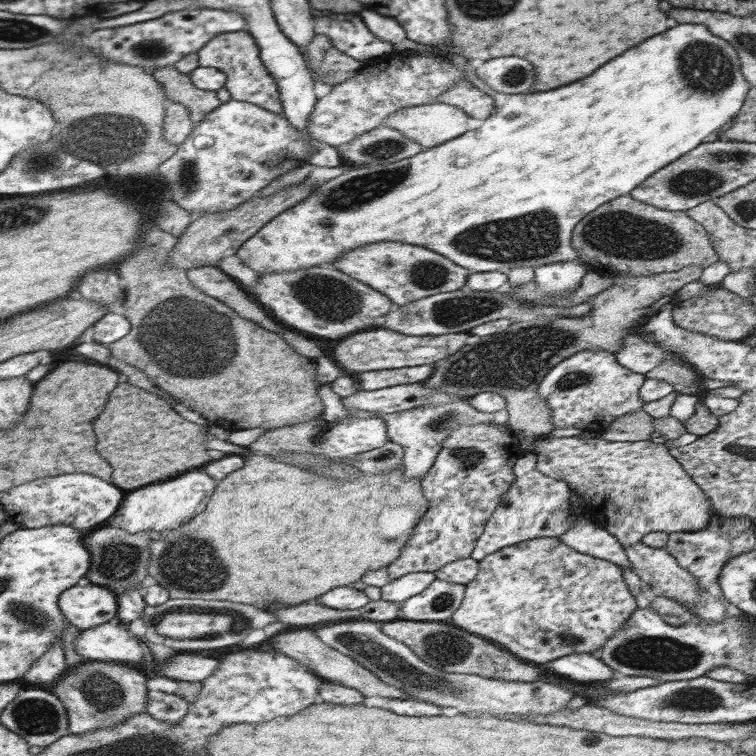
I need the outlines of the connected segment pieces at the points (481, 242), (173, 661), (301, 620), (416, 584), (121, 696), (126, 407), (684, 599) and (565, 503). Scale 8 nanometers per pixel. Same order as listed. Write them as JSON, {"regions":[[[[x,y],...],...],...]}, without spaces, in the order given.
{"regions":[[[[677,24],[673,28],[667,28],[667,32],[661,32],[659,36],[651,36],[651,40],[643,40],[643,44],[637,44],[635,48],[623,52],[623,56],[615,56],[611,64],[603,64],[599,72],[593,72],[587,80],[577,80],[575,84],[567,84],[555,90],[547,92],[535,92],[528,94],[495,94],[494,111],[483,121],[483,124],[471,131],[465,131],[457,138],[424,149],[418,155],[410,159],[403,159],[395,163],[382,165],[355,166],[343,174],[336,176],[315,187],[310,195],[293,207],[285,209],[277,216],[264,224],[247,242],[238,250],[237,256],[245,265],[257,274],[280,273],[296,271],[299,269],[330,266],[335,259],[343,253],[363,244],[379,242],[403,242],[403,244],[419,245],[431,249],[447,260],[454,261],[461,268],[466,268],[470,273],[491,272],[513,268],[514,266],[530,266],[577,261],[584,266],[587,272],[591,268],[586,262],[578,258],[578,253],[573,247],[573,228],[588,212],[601,207],[605,202],[614,198],[627,195],[638,184],[641,184],[650,174],[660,170],[678,160],[683,154],[693,150],[697,144],[703,142],[705,136],[710,136],[717,128],[721,128],[725,122],[734,120],[745,99],[745,92],[749,90],[747,81],[741,76],[741,62],[738,54],[725,40],[713,36],[703,24]]],[[[174,654],[163,659],[156,668],[163,676],[175,681],[203,682],[218,669],[220,660],[205,658],[197,654]]],[[[311,602],[295,604],[289,608],[279,608],[272,615],[283,624],[297,625],[303,628],[359,618],[357,617],[359,616],[357,610],[335,610],[326,606],[319,606],[319,604],[311,604]]],[[[415,572],[391,579],[380,588],[380,600],[403,603],[425,590],[436,578],[431,572]]],[[[89,661],[70,668],[57,682],[53,692],[64,702],[70,718],[70,732],[85,735],[89,731],[112,727],[137,713],[147,713],[147,672],[125,663]]],[[[129,381],[121,383],[112,392],[106,410],[94,421],[94,429],[98,438],[96,449],[114,468],[113,483],[126,492],[157,483],[159,480],[166,481],[167,478],[171,479],[171,474],[176,477],[187,470],[203,468],[213,461],[206,445],[206,427],[191,422],[180,415],[169,401]]],[[[641,542],[629,547],[623,547],[625,561],[631,567],[632,572],[645,584],[650,586],[650,591],[655,596],[666,596],[667,598],[674,598],[684,605],[686,613],[694,612],[696,616],[700,616],[701,620],[706,622],[720,622],[726,618],[728,611],[733,611],[734,608],[728,604],[722,597],[712,595],[703,589],[695,582],[695,578],[678,565],[675,556],[668,553],[662,548],[650,548],[643,545]]],[[[524,453],[514,463],[516,480],[506,494],[502,495],[499,505],[495,508],[481,538],[471,551],[472,560],[479,561],[505,546],[512,546],[533,538],[557,537],[572,528],[574,514],[569,517],[572,507],[569,504],[570,489],[562,480],[555,480],[535,470],[536,456],[533,453]]]]}

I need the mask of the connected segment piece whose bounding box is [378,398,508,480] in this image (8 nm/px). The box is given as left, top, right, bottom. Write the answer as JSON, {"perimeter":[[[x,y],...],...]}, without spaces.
{"perimeter":[[[455,399],[440,405],[425,405],[422,407],[410,408],[396,413],[379,413],[381,420],[386,421],[387,432],[390,441],[399,444],[403,449],[403,470],[406,479],[419,479],[425,476],[426,472],[433,466],[438,452],[442,450],[442,442],[448,438],[450,432],[454,432],[464,424],[500,424],[508,432],[508,414],[505,408],[497,412],[479,412],[475,410],[466,400]]]}

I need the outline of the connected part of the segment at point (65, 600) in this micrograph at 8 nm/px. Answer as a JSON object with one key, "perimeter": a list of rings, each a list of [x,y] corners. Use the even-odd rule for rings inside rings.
{"perimeter":[[[91,582],[69,588],[62,594],[60,605],[68,622],[80,631],[113,620],[120,607],[111,589]]]}

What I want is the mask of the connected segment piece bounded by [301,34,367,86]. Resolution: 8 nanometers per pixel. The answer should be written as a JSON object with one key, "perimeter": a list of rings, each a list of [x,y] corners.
{"perimeter":[[[319,34],[307,43],[301,54],[305,58],[309,70],[314,73],[313,78],[316,78],[319,83],[331,86],[343,83],[348,78],[355,76],[367,63],[353,60],[345,53],[339,52],[327,39],[327,36]]]}

